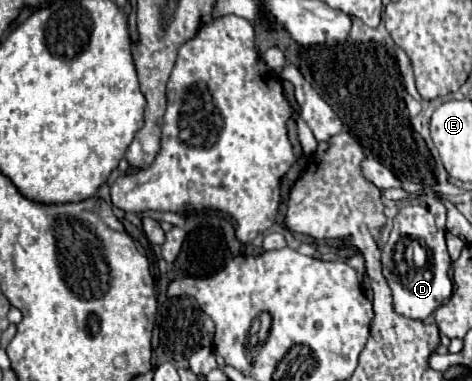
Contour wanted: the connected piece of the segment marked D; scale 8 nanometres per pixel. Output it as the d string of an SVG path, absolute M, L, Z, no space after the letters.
M409 204L401 208L393 220L391 236L381 252L383 276L393 292L393 308L397 314L415 320L427 320L437 306L451 296L451 258L445 246L445 232L435 226L435 218L427 206Z

